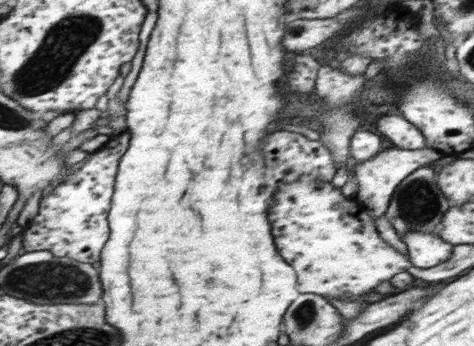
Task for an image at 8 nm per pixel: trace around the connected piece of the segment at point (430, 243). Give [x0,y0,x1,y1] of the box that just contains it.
[399,233,451,267]

